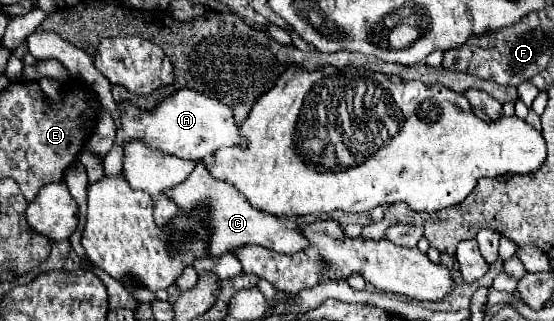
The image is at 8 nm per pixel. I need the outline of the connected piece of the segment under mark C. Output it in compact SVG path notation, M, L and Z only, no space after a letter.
M197 165L197 169L193 169L193 173L169 195L175 199L181 211L193 211L203 207L209 213L209 225L213 225L213 241L209 241L209 249L213 249L215 257L233 253L243 245L261 245L277 253L297 253L309 245L299 227L291 227L279 217L273 217L271 213L261 213L259 209L253 209L245 195L233 189L233 185L225 185L225 181L209 177L205 165Z

